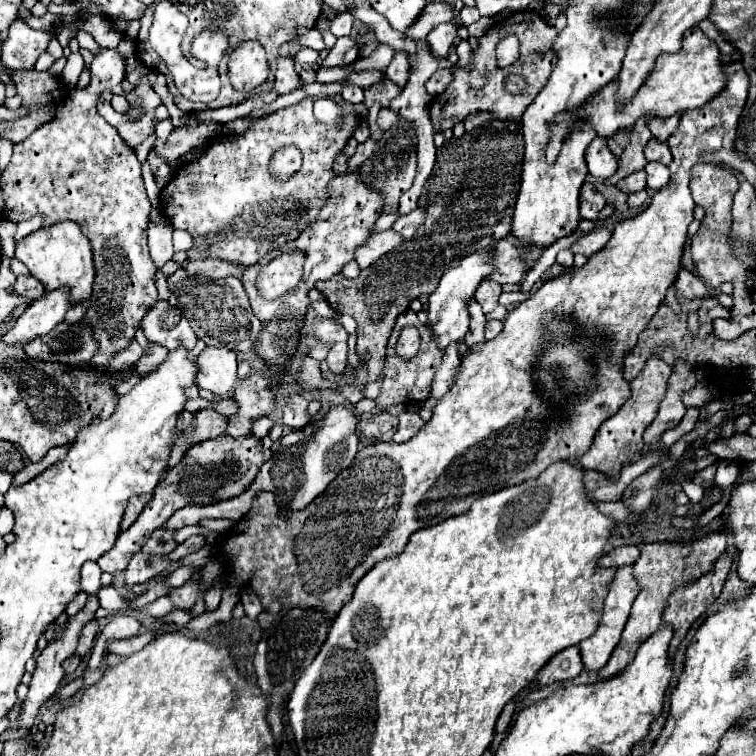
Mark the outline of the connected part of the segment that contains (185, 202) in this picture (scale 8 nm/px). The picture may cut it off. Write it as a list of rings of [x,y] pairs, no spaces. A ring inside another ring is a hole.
[[[305,98],[295,106],[257,120],[243,136],[217,138],[197,162],[181,166],[175,180],[161,190],[159,204],[175,230],[185,230],[193,236],[195,242],[187,250],[189,260],[219,258],[253,266],[269,250],[295,240],[323,208],[327,182],[335,178],[331,164],[359,124],[353,106],[343,108],[343,112],[345,126],[321,126],[313,116],[311,98]],[[289,144],[301,150],[303,166],[289,182],[279,184],[269,176],[267,166],[273,152]],[[193,182],[197,184],[195,190],[191,190]]]

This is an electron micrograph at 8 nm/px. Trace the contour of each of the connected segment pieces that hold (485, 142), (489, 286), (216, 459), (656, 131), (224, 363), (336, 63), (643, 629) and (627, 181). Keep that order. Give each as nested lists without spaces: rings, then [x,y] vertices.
[[[493,120],[473,128],[461,138],[451,138],[437,150],[433,174],[419,196],[419,208],[425,210],[427,218],[415,230],[415,236],[401,242],[367,270],[361,270],[355,280],[335,274],[315,284],[337,314],[349,314],[357,322],[356,352],[360,364],[367,366],[367,384],[379,378],[393,324],[397,316],[409,308],[409,302],[419,298],[421,292],[435,292],[443,272],[451,266],[459,266],[467,254],[479,252],[509,236],[521,170],[523,136],[515,122]]]
[[[483,280],[475,292],[475,300],[483,306],[485,314],[489,314],[497,306],[499,296],[501,296],[501,286],[491,280]]]
[[[213,438],[213,440],[205,440],[199,446],[189,448],[189,452],[183,456],[183,460],[171,468],[163,482],[159,482],[159,486],[153,492],[153,500],[145,506],[145,510],[139,514],[139,518],[131,524],[129,530],[123,530],[115,542],[115,546],[103,554],[97,564],[101,566],[103,572],[109,574],[117,574],[123,572],[129,564],[129,560],[133,558],[133,554],[143,546],[143,542],[147,542],[149,534],[153,530],[157,530],[159,526],[163,526],[173,512],[177,512],[179,508],[187,506],[187,504],[197,504],[197,506],[205,506],[205,504],[215,504],[227,498],[235,498],[235,494],[241,494],[257,476],[259,468],[273,456],[273,452],[263,450],[261,442],[257,438],[239,438],[239,442],[231,442],[231,438]]]
[[[679,114],[675,118],[653,118],[647,122],[653,138],[659,142],[667,142],[667,138],[677,128],[677,124],[679,124]]]
[[[207,346],[197,358],[195,384],[199,388],[211,390],[217,398],[231,394],[237,382],[237,354],[227,348]]]
[[[339,38],[335,46],[329,50],[327,58],[321,60],[323,68],[341,68],[341,66],[351,66],[359,56],[359,46],[349,38]]]
[[[719,532],[719,534],[707,534],[701,540],[695,540],[695,542],[689,542],[689,544],[645,544],[641,548],[641,556],[633,564],[633,576],[639,582],[639,594],[637,594],[635,604],[631,608],[631,616],[625,624],[619,646],[613,650],[609,662],[603,666],[603,670],[599,670],[599,680],[617,676],[619,672],[623,672],[625,666],[629,666],[629,662],[635,658],[637,648],[655,630],[659,630],[661,616],[663,616],[663,606],[665,606],[669,594],[675,588],[685,586],[689,582],[695,582],[697,578],[707,574],[711,570],[711,566],[717,562],[717,558],[729,548],[731,540],[733,540],[733,534]]]
[[[645,170],[635,172],[635,174],[627,176],[627,178],[623,178],[623,182],[619,182],[617,188],[623,190],[625,194],[633,194],[633,192],[643,190],[643,188],[645,188]]]

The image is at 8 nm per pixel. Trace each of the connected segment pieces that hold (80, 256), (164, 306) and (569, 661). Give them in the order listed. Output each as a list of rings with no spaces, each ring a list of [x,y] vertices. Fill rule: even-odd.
[[[59,222],[55,226],[39,228],[35,234],[29,234],[23,238],[23,242],[15,248],[15,258],[21,260],[33,278],[37,278],[45,294],[53,292],[57,288],[67,286],[69,292],[69,304],[81,304],[91,296],[91,286],[95,278],[95,268],[91,262],[91,242],[87,242],[85,234],[75,226],[75,222]]]
[[[159,300],[147,318],[143,318],[143,332],[149,342],[159,344],[167,350],[175,350],[179,346],[193,348],[197,342],[197,336],[193,328],[189,326],[183,312],[175,306],[171,306],[167,300]]]
[[[567,648],[559,654],[555,654],[549,664],[541,670],[537,682],[541,684],[551,684],[551,682],[561,682],[567,678],[573,678],[581,672],[581,656],[579,656],[579,648]]]

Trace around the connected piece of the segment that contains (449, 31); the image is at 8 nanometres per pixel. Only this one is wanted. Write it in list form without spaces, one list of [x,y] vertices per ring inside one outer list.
[[[445,22],[445,24],[437,26],[435,30],[431,30],[431,34],[425,38],[425,42],[427,42],[433,56],[447,58],[455,38],[457,38],[457,28],[451,22]]]

